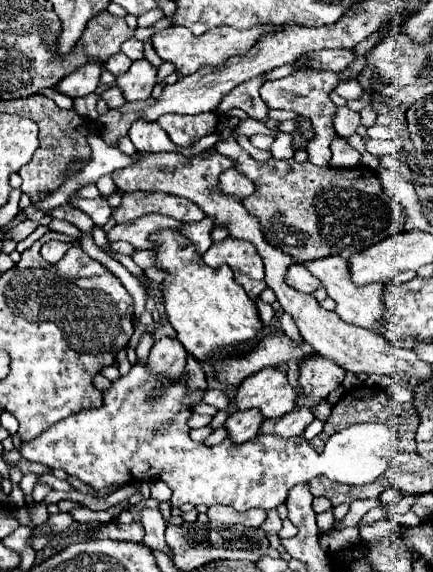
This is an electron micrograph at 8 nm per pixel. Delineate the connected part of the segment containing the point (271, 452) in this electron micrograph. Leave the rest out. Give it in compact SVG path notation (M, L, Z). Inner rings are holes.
M135 364L127 376L121 376L111 382L111 388L103 390L103 404L97 410L81 410L77 414L71 414L69 418L63 418L57 422L57 426L51 426L45 430L45 434L39 434L37 438L21 444L21 454L27 460L41 462L49 468L61 468L71 476L77 476L81 482L93 486L101 492L101 496L111 494L111 484L131 484L141 478L149 480L163 480L171 492L173 492L173 506L181 506L185 502L191 504L223 504L231 506L237 512L245 512L249 508L263 508L273 510L279 504L285 502L287 492L299 484L309 482L315 476L321 474L319 466L319 454L311 448L311 444L303 438L281 438L276 435L258 435L255 439L245 444L231 444L226 438L217 446L203 446L201 442L191 442L189 438L189 426L187 420L191 416L193 404L201 402L205 392L187 394L185 388L185 376L171 384L153 380L143 364ZM163 384L161 390L143 390L145 386Z

